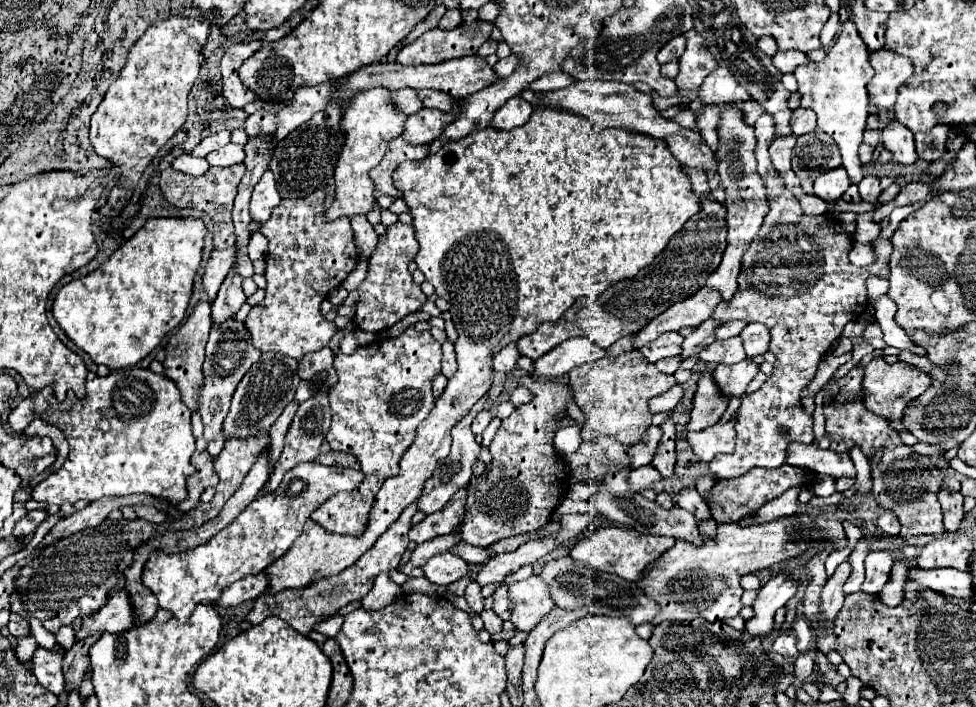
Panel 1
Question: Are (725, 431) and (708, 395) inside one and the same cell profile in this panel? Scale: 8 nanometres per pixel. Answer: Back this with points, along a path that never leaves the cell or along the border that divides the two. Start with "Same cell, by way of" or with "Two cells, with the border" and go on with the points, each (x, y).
Two cells, with the border (688, 431), (704, 430), (709, 428), (709, 426), (713, 426), (713, 424), (717, 424), (723, 417), (730, 399)

